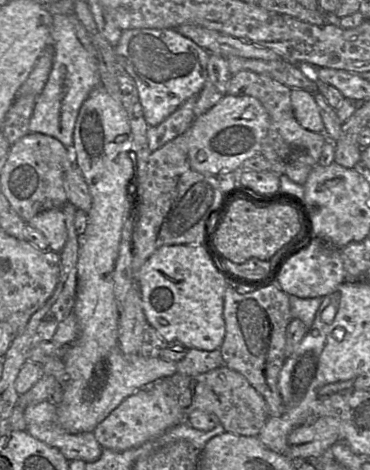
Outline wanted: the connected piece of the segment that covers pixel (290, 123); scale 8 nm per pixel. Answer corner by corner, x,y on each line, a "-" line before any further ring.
242,70
231,76
226,93
234,96
249,95
258,99
269,117
269,127
260,147
262,154
270,163
270,170
278,175
285,172
286,159
293,147
303,147
312,159
314,167
320,157
324,144
328,141
324,133
303,128
296,120
291,104
291,88
266,75

